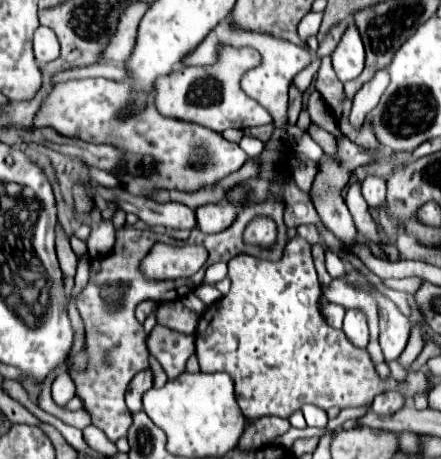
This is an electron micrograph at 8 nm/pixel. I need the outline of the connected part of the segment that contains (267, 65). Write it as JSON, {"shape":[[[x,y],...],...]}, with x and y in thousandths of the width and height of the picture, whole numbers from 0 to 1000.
{"shape":[[[508,41],[490,63],[481,63],[472,72],[472,81],[463,85],[463,94],[454,94],[454,102],[444,102],[444,111],[435,120],[426,120],[426,129],[417,129],[417,142],[485,142],[490,137],[490,120],[494,120],[494,102],[499,98],[517,98],[517,102],[571,102],[594,120],[594,137],[567,155],[558,155],[549,163],[549,194],[580,220],[590,220],[612,251],[621,255],[621,272],[626,277],[644,277],[644,259],[649,259],[649,237],[653,237],[653,190],[667,172],[671,159],[680,159],[685,150],[694,150],[712,124],[698,107],[626,85],[617,76],[594,76],[594,72],[558,72],[558,68],[535,68],[522,50],[522,41]]]}

